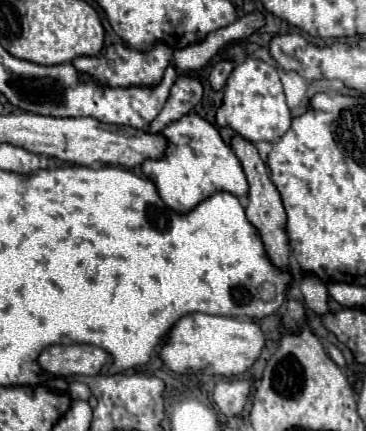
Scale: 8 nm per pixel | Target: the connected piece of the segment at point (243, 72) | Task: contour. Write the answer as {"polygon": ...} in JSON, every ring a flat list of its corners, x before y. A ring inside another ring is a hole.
{"polygon":[[247,59,243,65,235,67,223,87,223,105,217,109,215,125,229,127,251,143,277,141,283,137,291,127,291,111,285,103,285,93,277,69,259,59]]}

